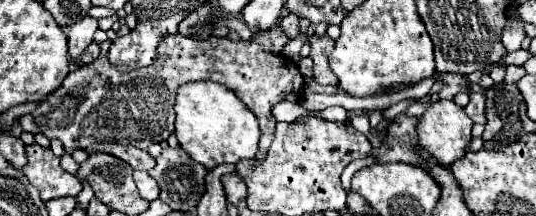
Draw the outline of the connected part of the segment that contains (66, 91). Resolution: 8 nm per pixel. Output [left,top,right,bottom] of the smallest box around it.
[17,25,305,161]

